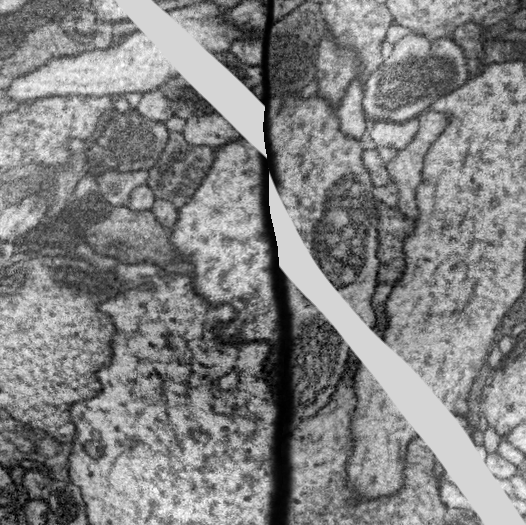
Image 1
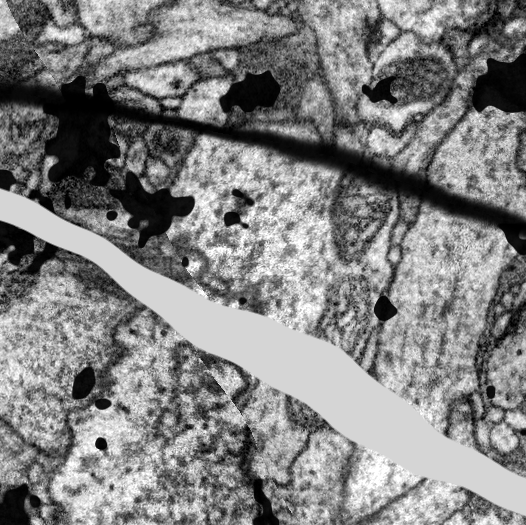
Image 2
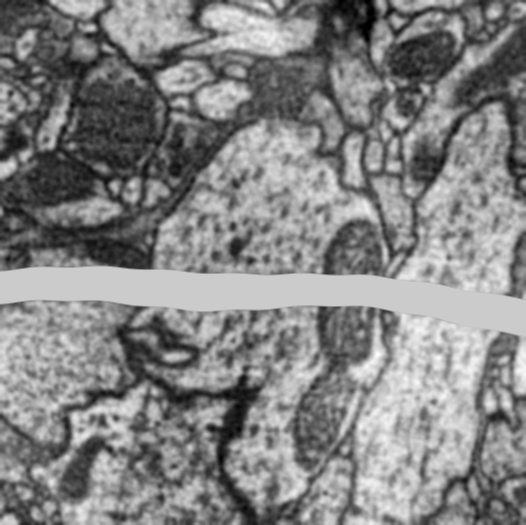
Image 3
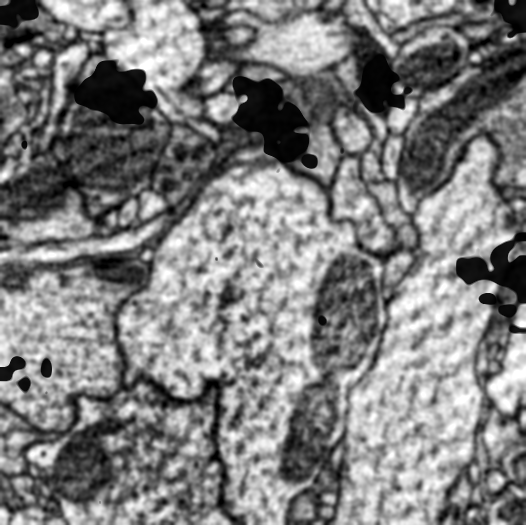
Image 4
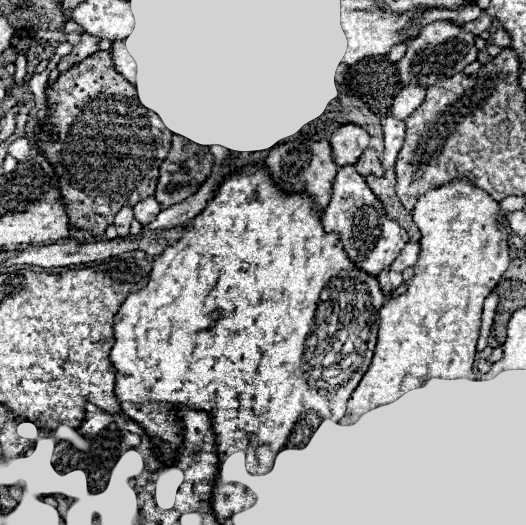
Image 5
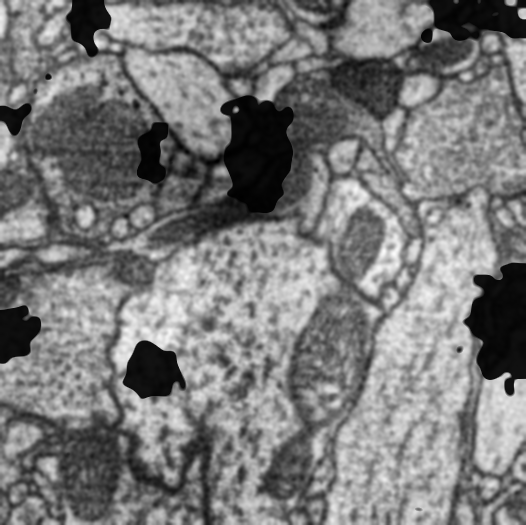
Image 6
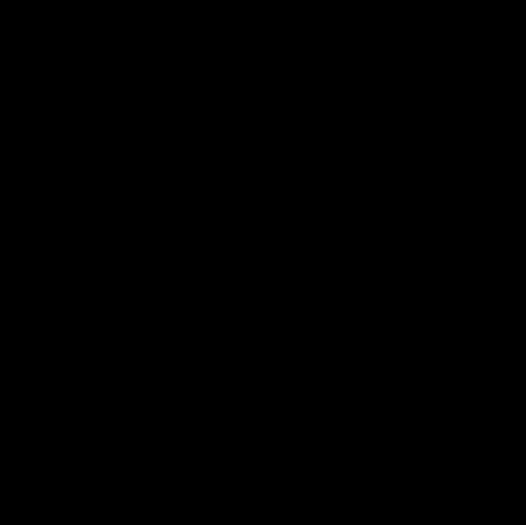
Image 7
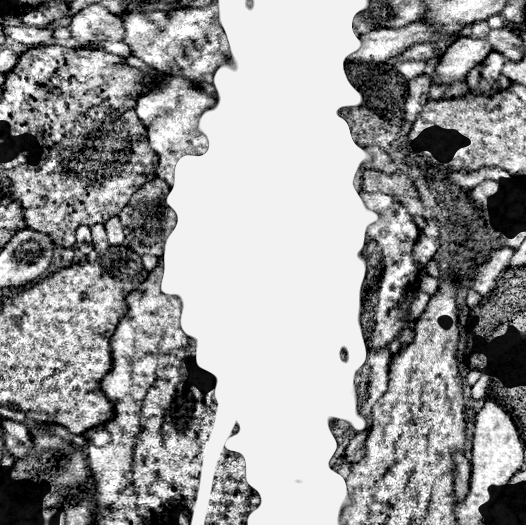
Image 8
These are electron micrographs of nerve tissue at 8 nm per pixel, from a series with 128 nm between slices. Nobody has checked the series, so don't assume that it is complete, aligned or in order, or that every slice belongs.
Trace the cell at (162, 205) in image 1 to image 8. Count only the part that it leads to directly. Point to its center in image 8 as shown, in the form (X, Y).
(114, 227)

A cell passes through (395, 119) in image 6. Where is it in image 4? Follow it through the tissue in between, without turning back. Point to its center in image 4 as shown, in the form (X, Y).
(392, 150)

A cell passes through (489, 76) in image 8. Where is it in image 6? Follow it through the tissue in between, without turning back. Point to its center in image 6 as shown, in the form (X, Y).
(491, 44)

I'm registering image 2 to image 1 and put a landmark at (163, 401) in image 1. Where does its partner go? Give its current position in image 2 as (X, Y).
(163, 404)

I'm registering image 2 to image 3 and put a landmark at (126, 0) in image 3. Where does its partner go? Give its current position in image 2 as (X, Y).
(120, 2)

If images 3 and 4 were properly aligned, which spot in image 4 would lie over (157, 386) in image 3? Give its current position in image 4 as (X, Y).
(158, 368)

